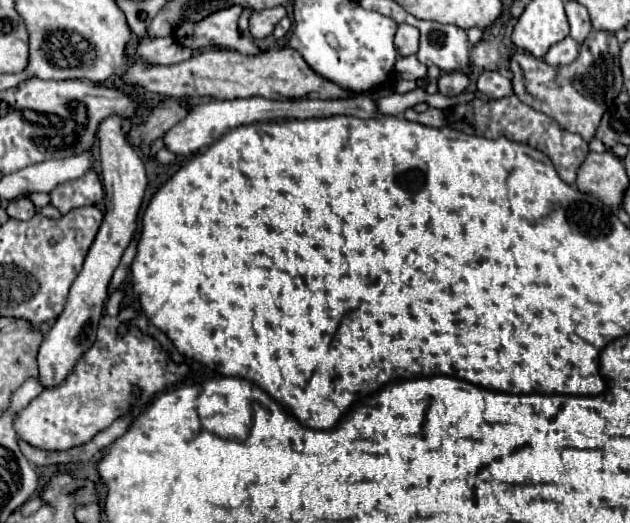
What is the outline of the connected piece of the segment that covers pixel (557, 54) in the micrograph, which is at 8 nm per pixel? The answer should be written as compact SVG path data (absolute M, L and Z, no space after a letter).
M568 36L564 38L564 42L558 42L556 46L552 46L546 54L544 54L544 62L558 68L558 66L566 66L572 64L578 56L578 44Z

